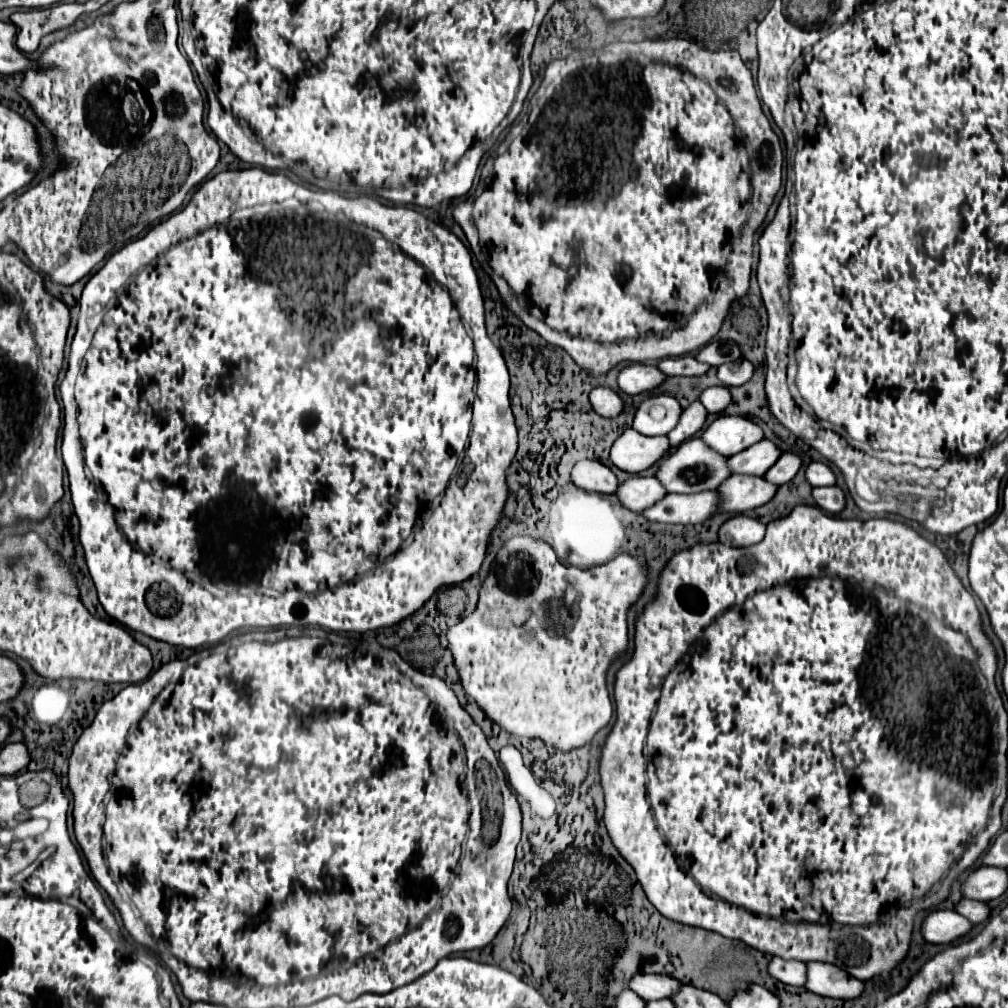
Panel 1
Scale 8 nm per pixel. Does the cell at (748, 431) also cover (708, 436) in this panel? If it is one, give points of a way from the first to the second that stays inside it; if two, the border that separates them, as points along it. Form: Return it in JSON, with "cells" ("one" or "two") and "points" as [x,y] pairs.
{"cells":"one","points":[[728,428]]}

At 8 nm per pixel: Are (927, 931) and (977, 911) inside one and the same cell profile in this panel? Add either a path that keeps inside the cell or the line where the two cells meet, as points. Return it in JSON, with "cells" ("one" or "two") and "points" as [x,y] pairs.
{"cells":"two","points":[[955,910],[956,912],[959,912],[962,916],[965,916],[968,920],[970,920],[970,922],[973,922],[975,925]]}

